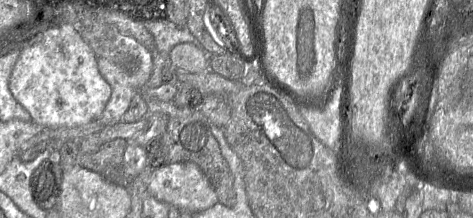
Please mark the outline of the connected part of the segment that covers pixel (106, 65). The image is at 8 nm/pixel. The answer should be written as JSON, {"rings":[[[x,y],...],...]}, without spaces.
{"rings":[[[112,25],[82,28],[81,36],[92,49],[98,69],[111,87],[111,97],[98,121],[105,126],[117,124],[129,108],[132,98],[152,74],[152,53],[133,37],[119,33]]]}

